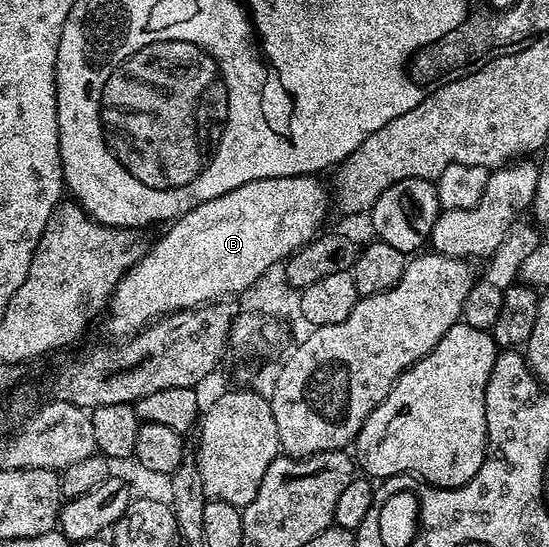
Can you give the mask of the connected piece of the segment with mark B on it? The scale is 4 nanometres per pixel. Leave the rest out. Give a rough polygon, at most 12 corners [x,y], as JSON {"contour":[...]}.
{"contour":[[247,182],[172,221],[103,316],[128,338],[240,297],[317,239],[330,189]]}

